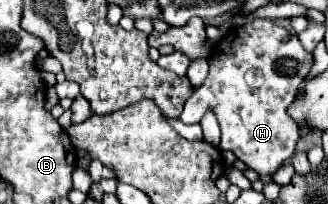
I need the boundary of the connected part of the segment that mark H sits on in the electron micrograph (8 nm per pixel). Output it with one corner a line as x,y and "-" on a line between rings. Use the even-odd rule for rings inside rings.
254,19
252,23
232,29
226,33
222,41
218,41
210,55
210,73
200,87
194,87
194,93
184,105
180,121
186,125
200,123
206,109
210,109
220,123
222,139
220,149
232,151
240,161
244,161
250,169
254,169
260,177
272,175
282,163
286,163
296,149
296,141
300,139
296,123
290,119
286,109
296,97
296,89
302,79
308,75
312,67
312,55
302,47
302,43
284,27
278,27
274,21

